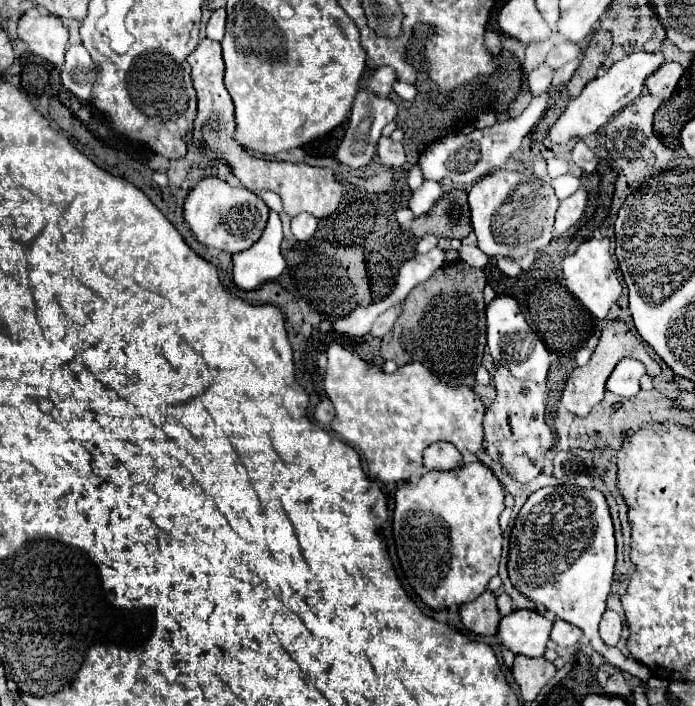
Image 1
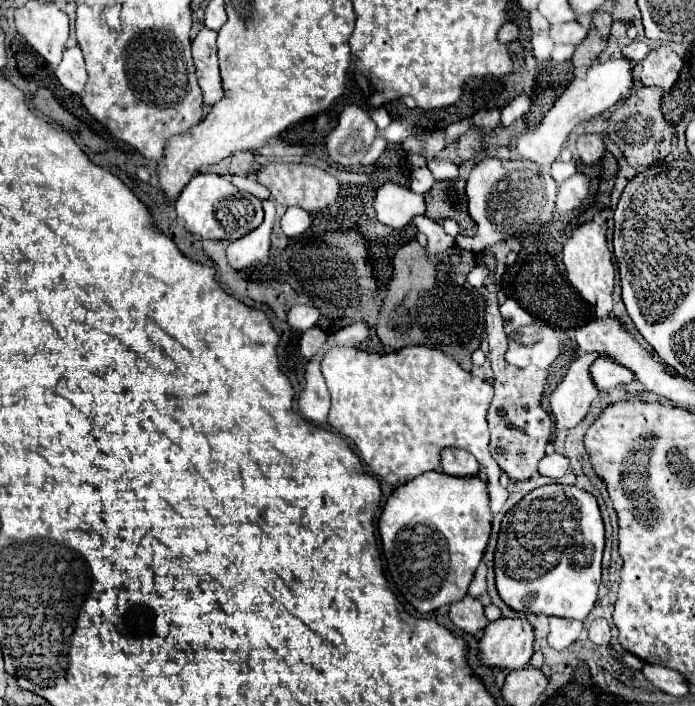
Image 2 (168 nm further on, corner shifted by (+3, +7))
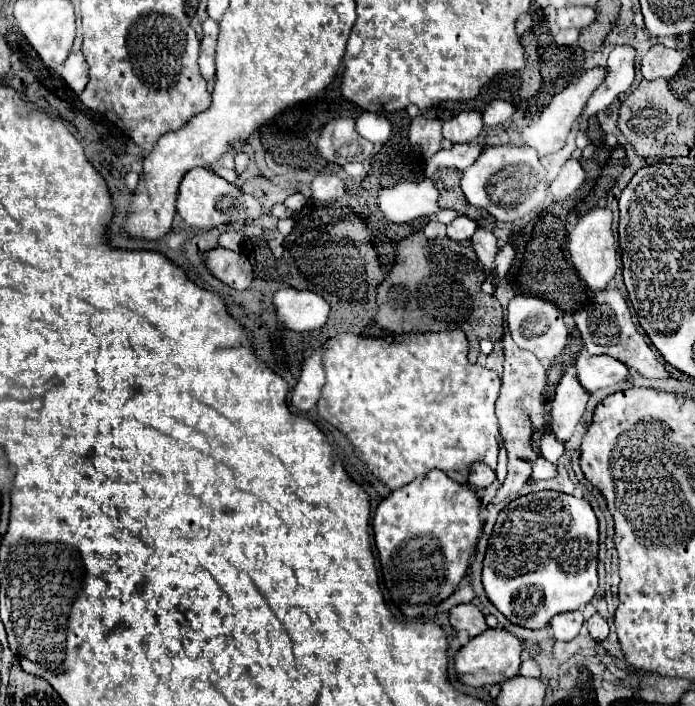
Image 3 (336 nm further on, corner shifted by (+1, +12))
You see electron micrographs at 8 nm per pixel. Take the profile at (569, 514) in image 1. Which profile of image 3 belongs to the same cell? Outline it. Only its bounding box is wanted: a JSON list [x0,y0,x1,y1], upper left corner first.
[483,490,597,628]

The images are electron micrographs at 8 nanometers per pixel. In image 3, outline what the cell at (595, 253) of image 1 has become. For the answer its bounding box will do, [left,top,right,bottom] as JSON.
[567,208,617,292]

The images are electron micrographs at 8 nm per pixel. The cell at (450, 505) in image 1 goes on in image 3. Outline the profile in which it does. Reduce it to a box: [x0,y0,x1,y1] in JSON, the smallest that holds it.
[373,470,483,616]

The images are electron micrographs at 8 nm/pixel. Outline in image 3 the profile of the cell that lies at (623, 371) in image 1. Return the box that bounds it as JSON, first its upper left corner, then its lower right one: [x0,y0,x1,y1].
[575,356,629,392]

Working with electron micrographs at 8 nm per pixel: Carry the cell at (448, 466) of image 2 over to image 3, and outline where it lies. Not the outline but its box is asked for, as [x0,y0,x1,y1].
[469,462,495,488]

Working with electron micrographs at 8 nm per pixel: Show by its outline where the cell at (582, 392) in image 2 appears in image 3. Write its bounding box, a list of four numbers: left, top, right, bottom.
[549,372,591,442]

